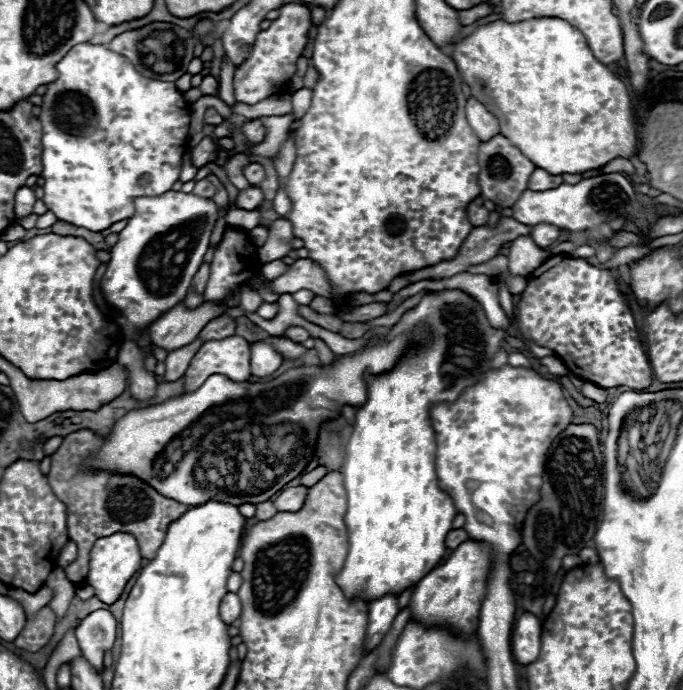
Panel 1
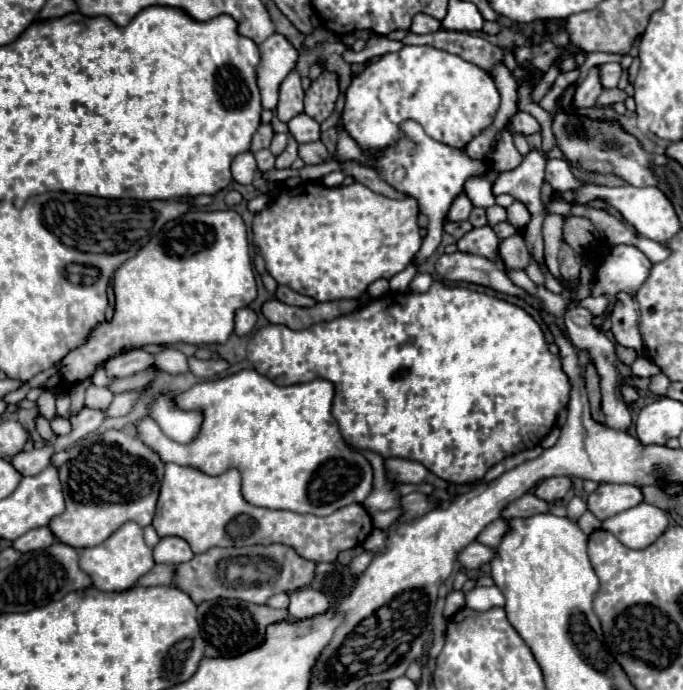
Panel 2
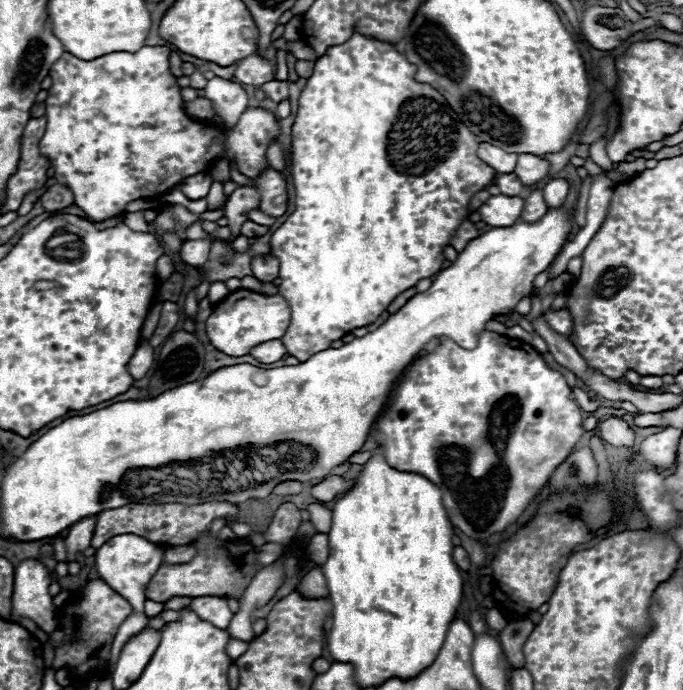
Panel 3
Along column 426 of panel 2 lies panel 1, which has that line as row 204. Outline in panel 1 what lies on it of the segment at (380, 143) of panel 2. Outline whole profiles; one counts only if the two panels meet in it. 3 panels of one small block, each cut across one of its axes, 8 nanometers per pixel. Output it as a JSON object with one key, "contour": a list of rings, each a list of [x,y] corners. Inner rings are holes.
{"contour":[[[76,44],[58,64],[58,78],[42,96],[42,178],[44,204],[58,220],[102,232],[114,222],[134,214],[134,198],[158,196],[180,178],[182,156],[190,130],[190,104],[174,82],[144,78],[128,58],[108,50],[104,44]]]}

